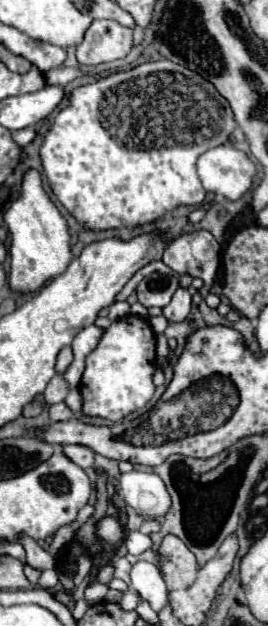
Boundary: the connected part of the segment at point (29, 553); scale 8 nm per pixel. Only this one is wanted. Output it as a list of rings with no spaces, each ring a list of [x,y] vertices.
[[[21,535],[19,543],[25,547],[26,562],[28,565],[36,569],[41,569],[41,571],[55,565],[55,559],[35,539],[31,539],[27,535]]]

